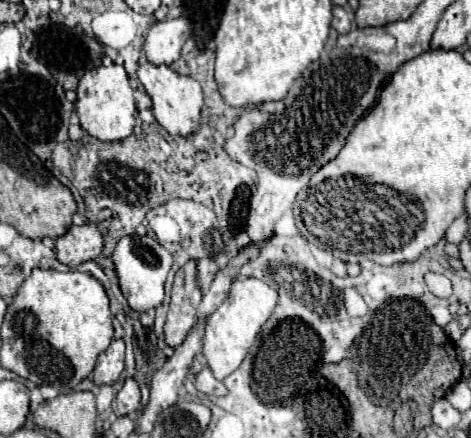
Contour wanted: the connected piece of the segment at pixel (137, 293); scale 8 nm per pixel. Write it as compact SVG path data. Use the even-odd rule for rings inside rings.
M138 234L122 236L116 242L116 248L112 252L112 262L116 266L116 274L120 280L120 290L124 298L128 300L130 308L136 312L146 312L150 308L158 308L164 300L164 280L172 268L172 254L164 250L156 240L152 240L150 248L142 244L142 238Z

